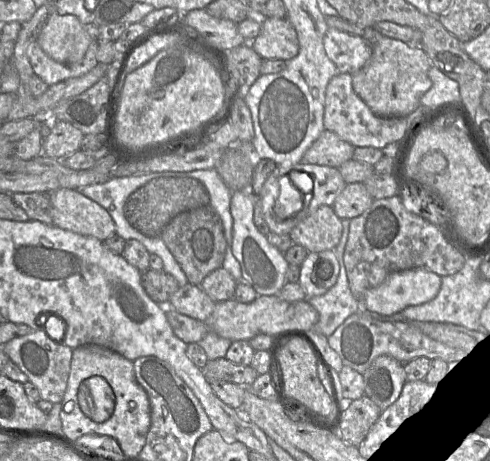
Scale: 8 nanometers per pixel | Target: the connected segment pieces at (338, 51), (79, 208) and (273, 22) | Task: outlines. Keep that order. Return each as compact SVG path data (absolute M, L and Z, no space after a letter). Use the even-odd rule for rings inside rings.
M334 27L328 28L323 43L327 56L340 73L353 75L372 55L372 46L367 39Z
M58 188L49 196L53 225L101 241L116 233L108 211L76 189Z
M263 18L260 34L253 41L246 41L262 59L288 61L299 52L295 28L285 18Z

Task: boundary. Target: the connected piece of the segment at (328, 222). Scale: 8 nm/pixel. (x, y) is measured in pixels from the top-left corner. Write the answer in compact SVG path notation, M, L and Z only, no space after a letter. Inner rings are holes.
M321 205L301 220L289 233L294 244L303 246L308 252L334 250L343 232L340 219L332 206Z

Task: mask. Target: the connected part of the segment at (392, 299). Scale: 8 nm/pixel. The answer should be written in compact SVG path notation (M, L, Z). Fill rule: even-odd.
M425 268L394 272L381 285L366 292L363 308L384 316L401 313L409 306L420 305L433 300L438 295L441 285L442 276Z

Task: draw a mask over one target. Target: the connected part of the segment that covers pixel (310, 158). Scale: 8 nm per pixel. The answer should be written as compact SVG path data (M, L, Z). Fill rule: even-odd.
M325 129L305 152L300 163L338 168L353 158L354 149L353 145Z

